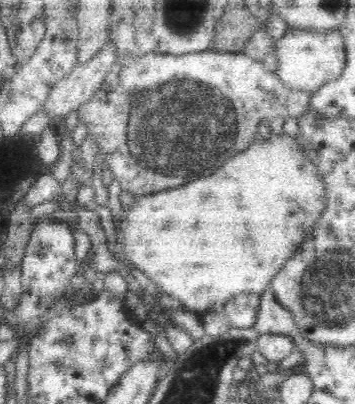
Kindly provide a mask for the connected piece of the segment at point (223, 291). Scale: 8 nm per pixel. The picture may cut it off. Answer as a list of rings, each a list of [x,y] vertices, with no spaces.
[[[285,134],[284,136],[270,136],[267,139],[256,139],[249,145],[245,151],[236,153],[230,157],[215,172],[205,177],[199,177],[195,181],[188,181],[185,185],[170,188],[160,193],[147,194],[139,197],[130,197],[126,199],[125,220],[123,223],[123,235],[125,247],[123,251],[115,251],[114,254],[118,259],[127,264],[127,259],[131,259],[137,267],[141,267],[163,291],[173,295],[183,303],[186,309],[189,309],[198,315],[205,310],[209,310],[214,303],[222,305],[231,299],[235,294],[253,292],[261,293],[275,274],[288,262],[288,259],[299,249],[303,240],[313,229],[315,222],[319,219],[321,212],[326,207],[326,182],[321,176],[317,163],[313,162],[299,145],[293,142],[294,137]]]

